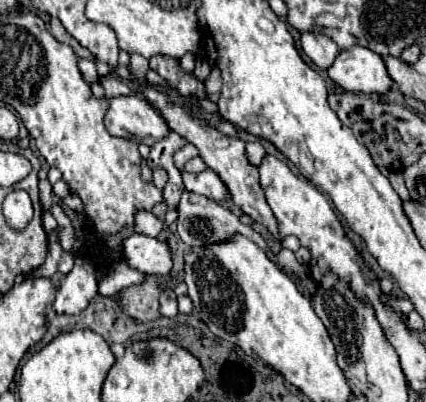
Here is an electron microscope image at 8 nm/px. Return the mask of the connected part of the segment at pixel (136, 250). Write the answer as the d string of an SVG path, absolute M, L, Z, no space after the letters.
M133 234L123 242L125 262L145 274L169 274L173 268L171 250L165 240Z

